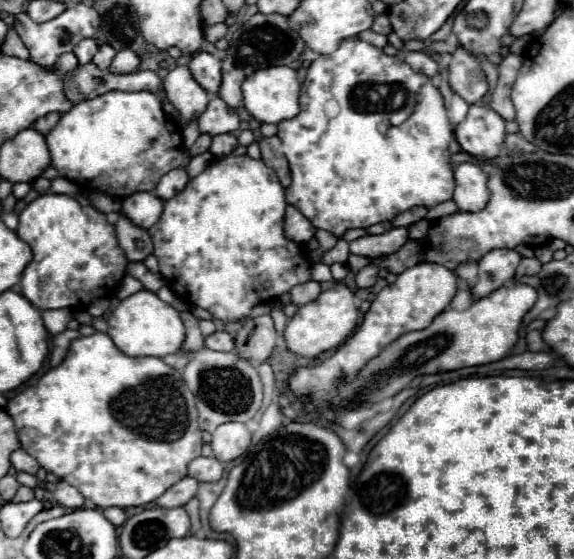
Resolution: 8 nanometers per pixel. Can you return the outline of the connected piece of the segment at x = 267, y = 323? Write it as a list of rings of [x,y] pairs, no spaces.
[[[260,315],[254,319],[246,319],[240,327],[240,331],[236,333],[236,353],[240,357],[246,357],[252,365],[260,365],[264,363],[274,345],[276,345],[276,329],[274,329],[274,321],[270,315]]]

